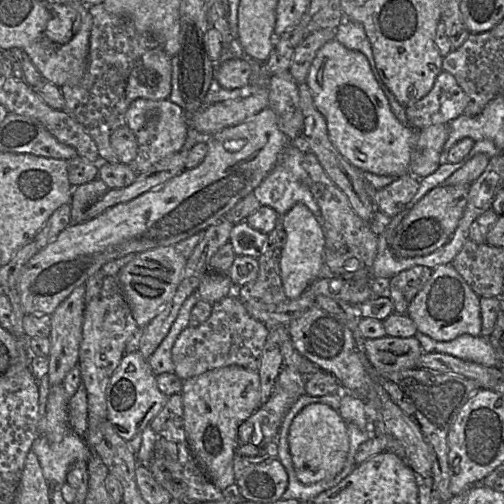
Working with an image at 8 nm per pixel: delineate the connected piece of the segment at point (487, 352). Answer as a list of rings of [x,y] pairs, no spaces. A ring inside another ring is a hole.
[[[416,331],[415,337],[423,352],[449,354],[484,366],[500,366],[489,337],[462,334],[450,341],[436,341],[419,331]]]

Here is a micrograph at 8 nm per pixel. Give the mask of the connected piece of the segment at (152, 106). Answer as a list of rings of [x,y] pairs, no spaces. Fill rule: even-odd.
[[[138,98],[132,101],[126,111],[126,125],[134,133],[138,143],[137,156],[133,162],[137,173],[145,172],[159,160],[180,151],[185,144],[189,128],[188,116],[184,109],[168,98]]]

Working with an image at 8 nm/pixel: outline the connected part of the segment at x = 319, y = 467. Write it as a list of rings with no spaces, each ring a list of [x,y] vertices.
[[[311,403],[293,419],[288,433],[289,451],[298,480],[306,485],[335,477],[344,467],[349,451],[347,422],[331,406]]]

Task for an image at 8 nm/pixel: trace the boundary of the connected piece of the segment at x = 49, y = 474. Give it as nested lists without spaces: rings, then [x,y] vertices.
[[[72,430],[57,443],[50,442],[46,436],[39,434],[31,446],[31,451],[38,457],[50,492],[53,487],[66,483],[72,464],[79,460],[88,461],[93,453],[85,438]]]

